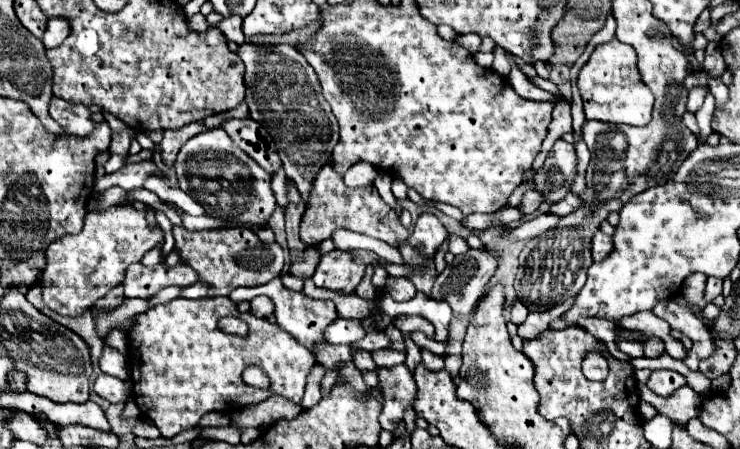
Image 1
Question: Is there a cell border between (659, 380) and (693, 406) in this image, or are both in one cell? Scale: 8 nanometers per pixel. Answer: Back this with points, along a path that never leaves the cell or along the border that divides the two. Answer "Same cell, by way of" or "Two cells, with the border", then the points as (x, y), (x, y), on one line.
Two cells, with the border (647, 385), (656, 395), (661, 395), (665, 398), (669, 398), (670, 395), (674, 394), (674, 391), (686, 386)

